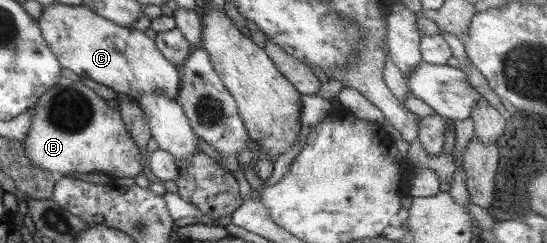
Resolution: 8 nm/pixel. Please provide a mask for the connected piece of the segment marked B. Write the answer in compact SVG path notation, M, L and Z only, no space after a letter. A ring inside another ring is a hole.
M60 77L51 89L41 95L33 107L34 118L31 122L31 131L27 134L28 138L23 141L27 157L33 165L40 167L41 170L50 171L57 177L92 171L119 178L134 178L136 175L143 174L139 148L129 136L129 129L123 124L119 110L116 107L110 107L107 102L95 91L82 84L81 80L73 82Z

